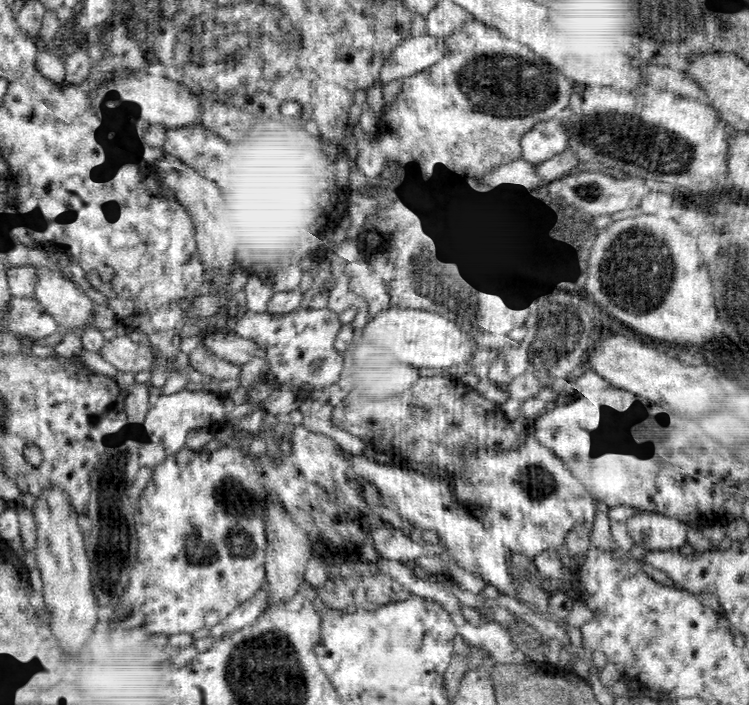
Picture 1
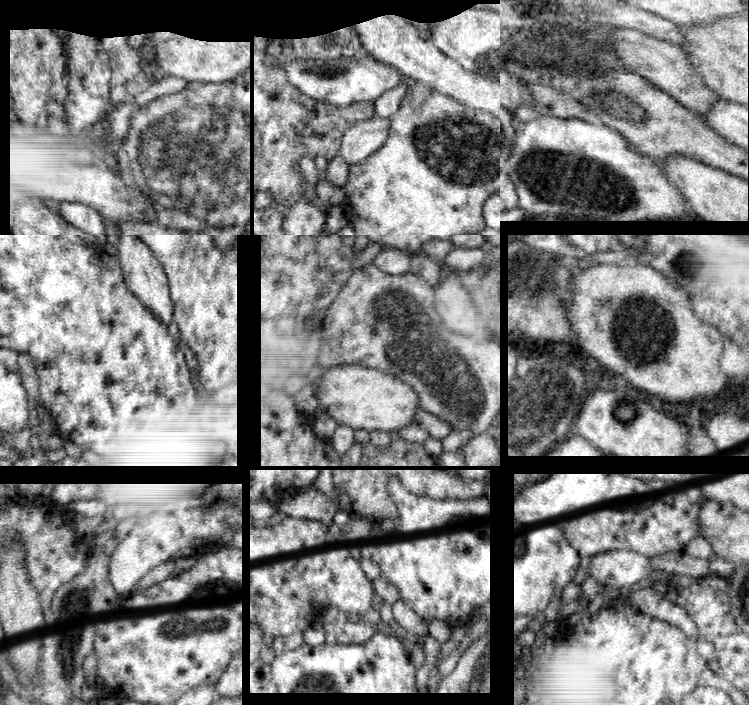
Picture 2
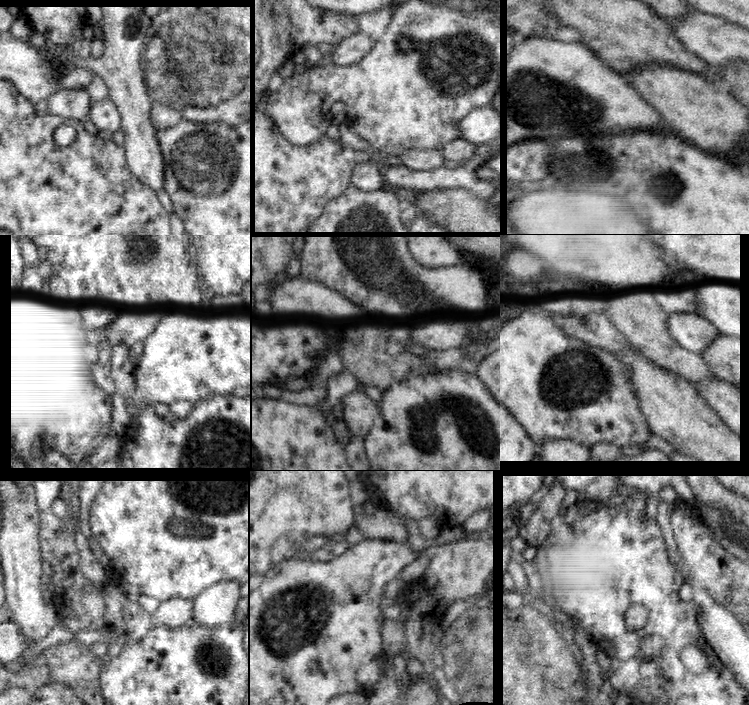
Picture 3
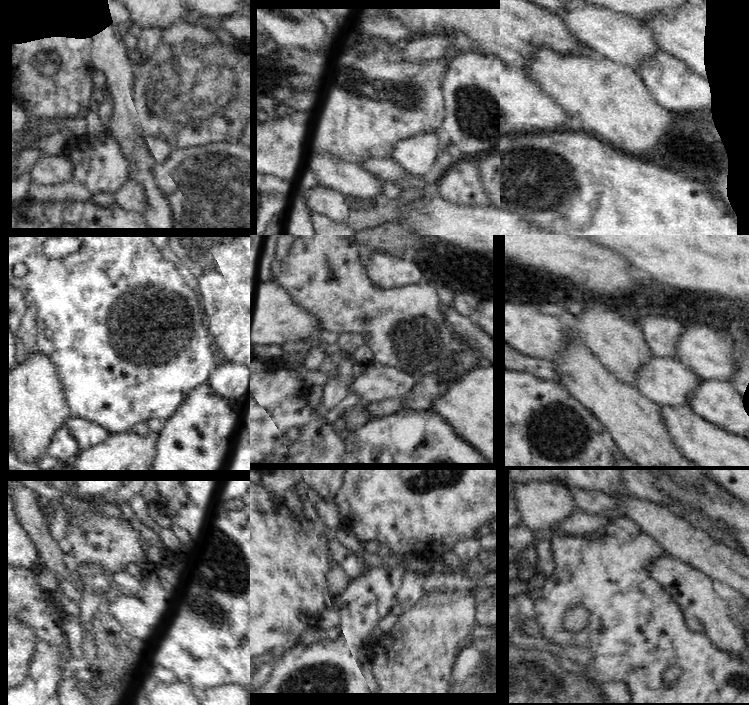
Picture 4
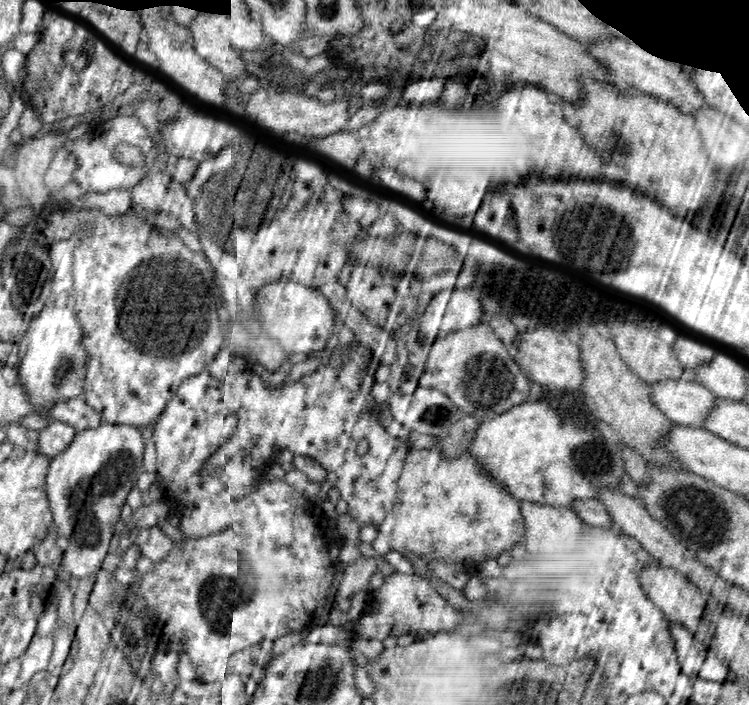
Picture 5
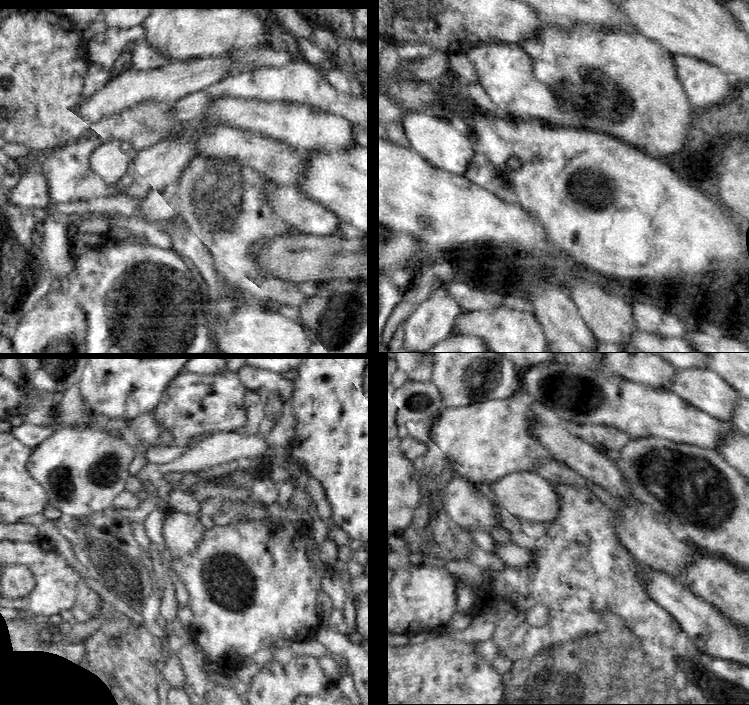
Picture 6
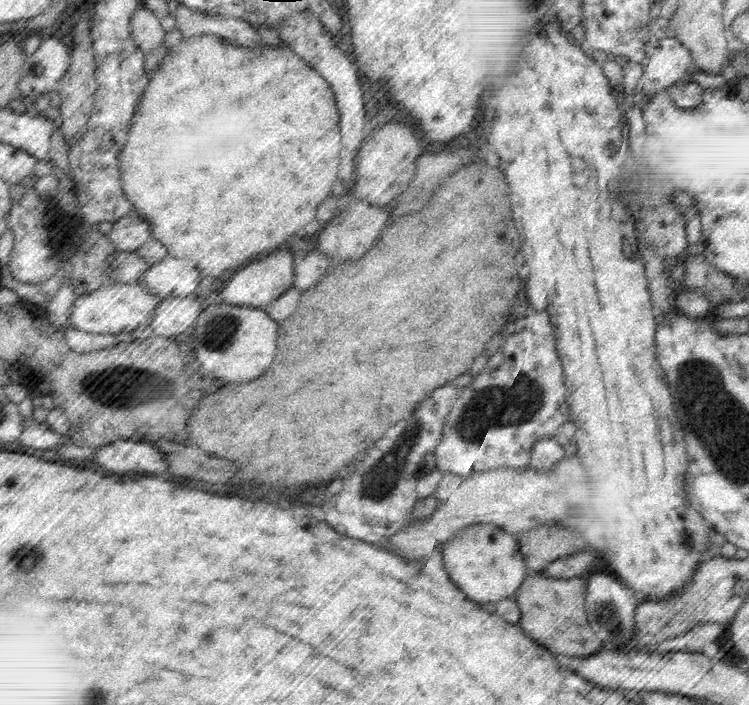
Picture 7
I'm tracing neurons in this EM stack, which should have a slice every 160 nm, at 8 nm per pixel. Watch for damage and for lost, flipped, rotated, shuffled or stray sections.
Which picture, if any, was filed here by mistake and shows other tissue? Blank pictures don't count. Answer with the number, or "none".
7

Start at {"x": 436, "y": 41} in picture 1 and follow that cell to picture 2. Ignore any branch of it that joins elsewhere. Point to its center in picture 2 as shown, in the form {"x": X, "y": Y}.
{"x": 360, "y": 142}

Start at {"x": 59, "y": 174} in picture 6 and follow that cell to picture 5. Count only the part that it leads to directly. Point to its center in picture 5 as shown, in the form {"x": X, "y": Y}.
{"x": 96, "y": 172}

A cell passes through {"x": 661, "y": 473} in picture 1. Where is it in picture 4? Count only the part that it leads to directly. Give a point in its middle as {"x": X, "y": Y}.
{"x": 534, "y": 427}

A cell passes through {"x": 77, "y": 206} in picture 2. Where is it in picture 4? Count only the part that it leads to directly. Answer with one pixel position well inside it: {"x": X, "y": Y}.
{"x": 49, "y": 170}

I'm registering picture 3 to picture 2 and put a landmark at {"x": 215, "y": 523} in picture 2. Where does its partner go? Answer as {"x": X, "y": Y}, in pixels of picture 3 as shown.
{"x": 219, "y": 359}

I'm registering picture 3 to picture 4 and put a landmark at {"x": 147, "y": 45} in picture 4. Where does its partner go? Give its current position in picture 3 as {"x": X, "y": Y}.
{"x": 153, "y": 19}

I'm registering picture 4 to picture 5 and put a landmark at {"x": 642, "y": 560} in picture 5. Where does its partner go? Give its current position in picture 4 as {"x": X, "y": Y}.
{"x": 615, "y": 530}

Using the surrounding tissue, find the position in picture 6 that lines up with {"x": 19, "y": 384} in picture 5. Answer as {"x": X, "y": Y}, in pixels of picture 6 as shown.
{"x": 13, "y": 383}

